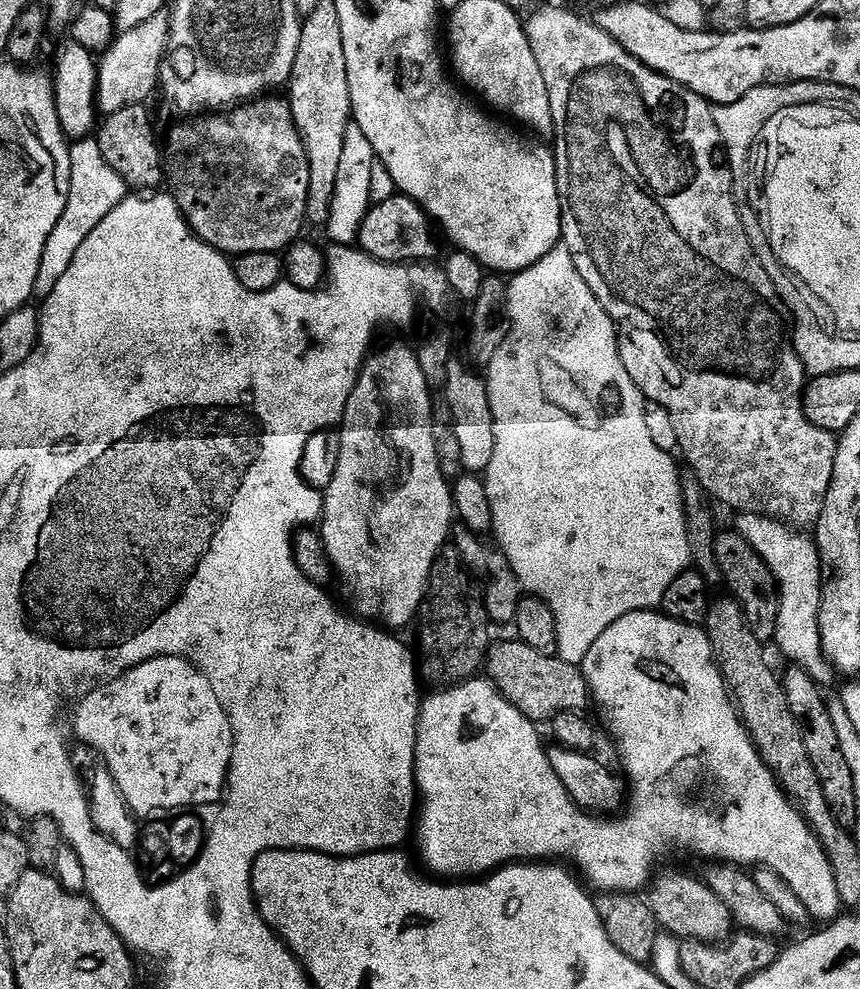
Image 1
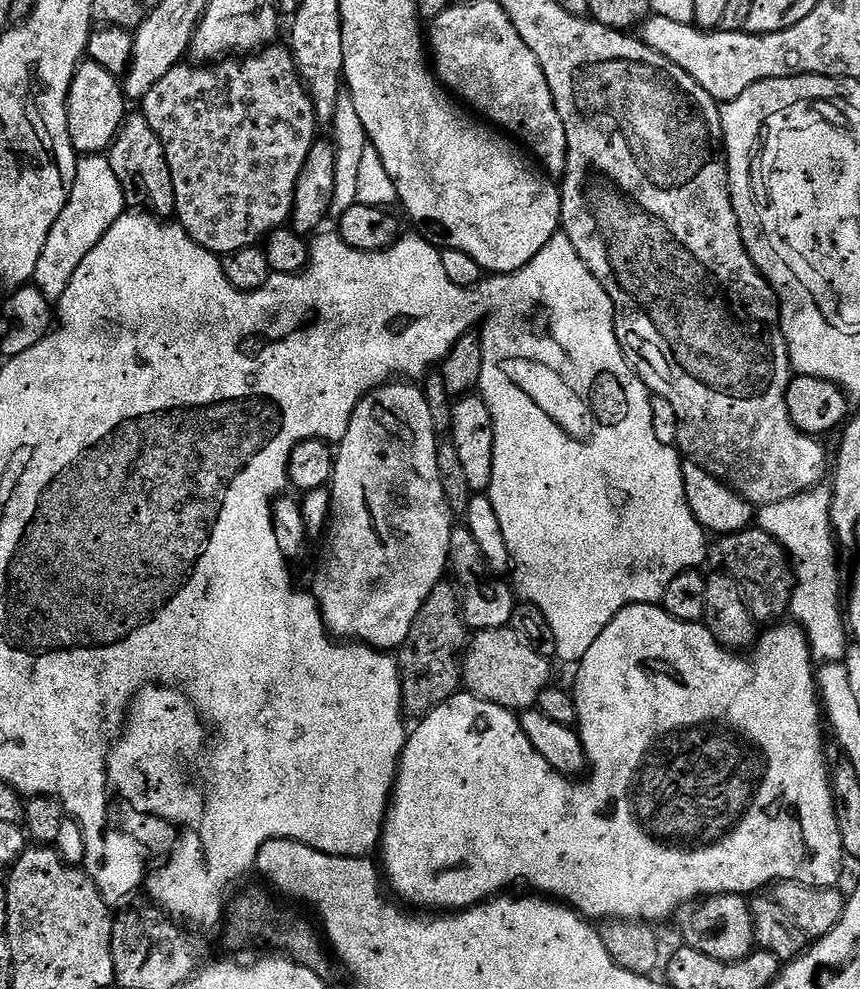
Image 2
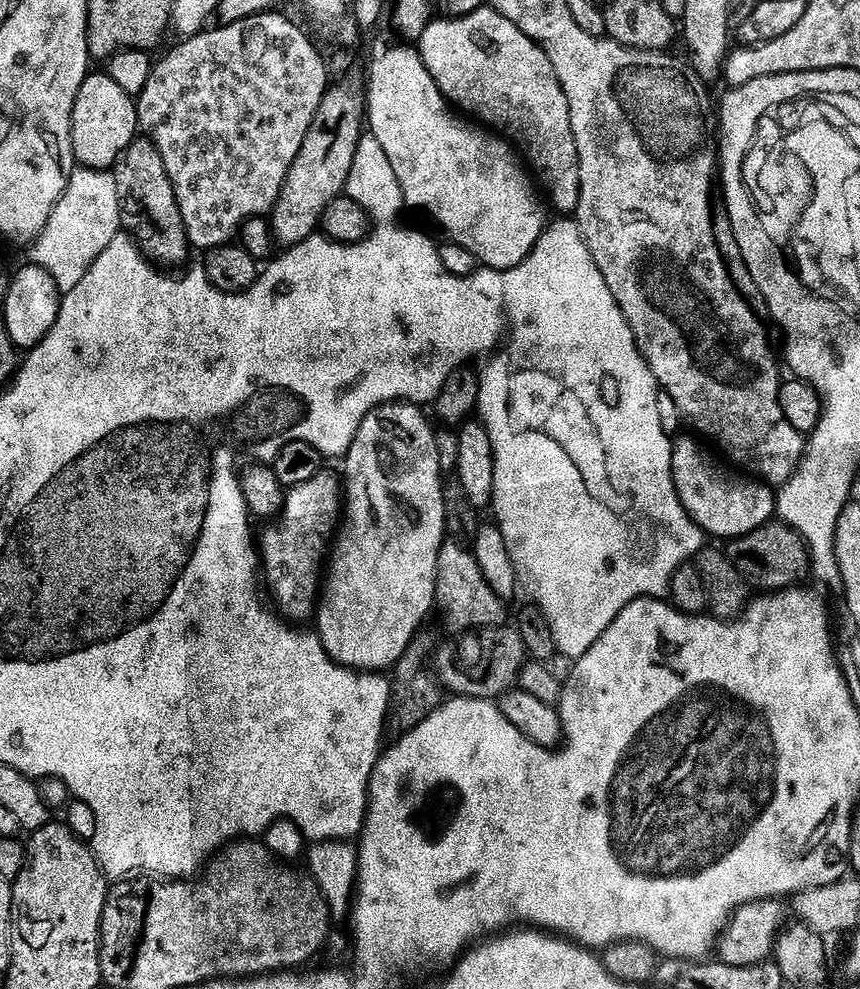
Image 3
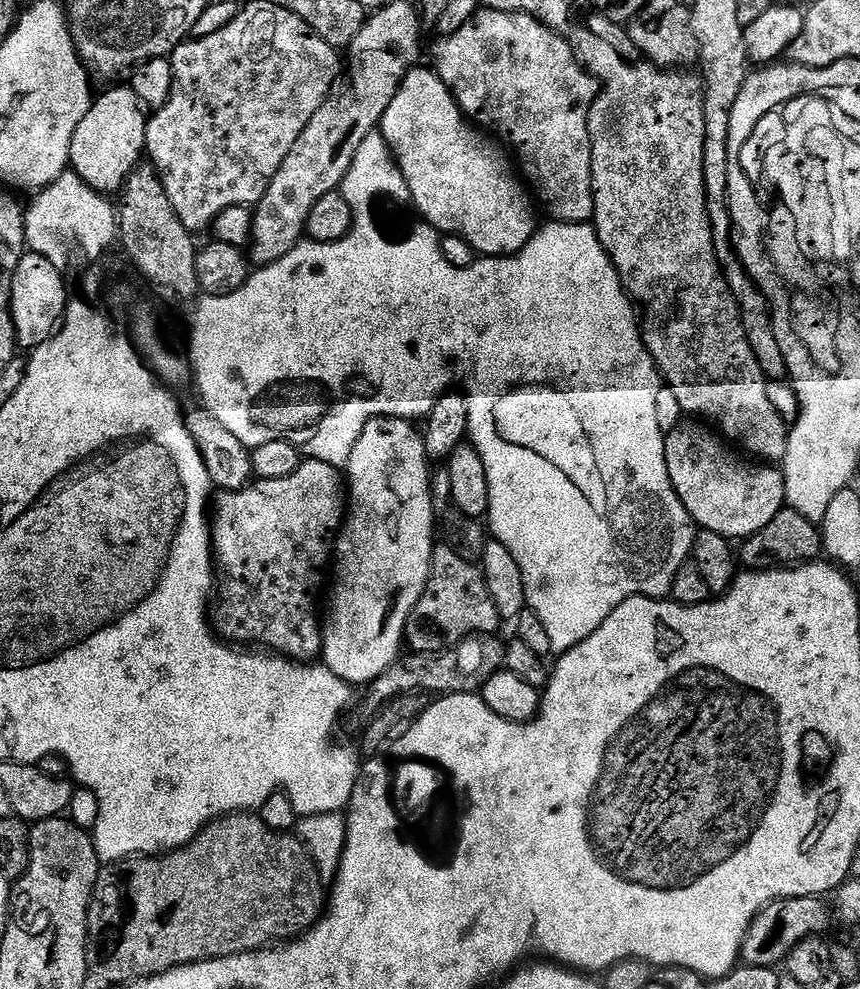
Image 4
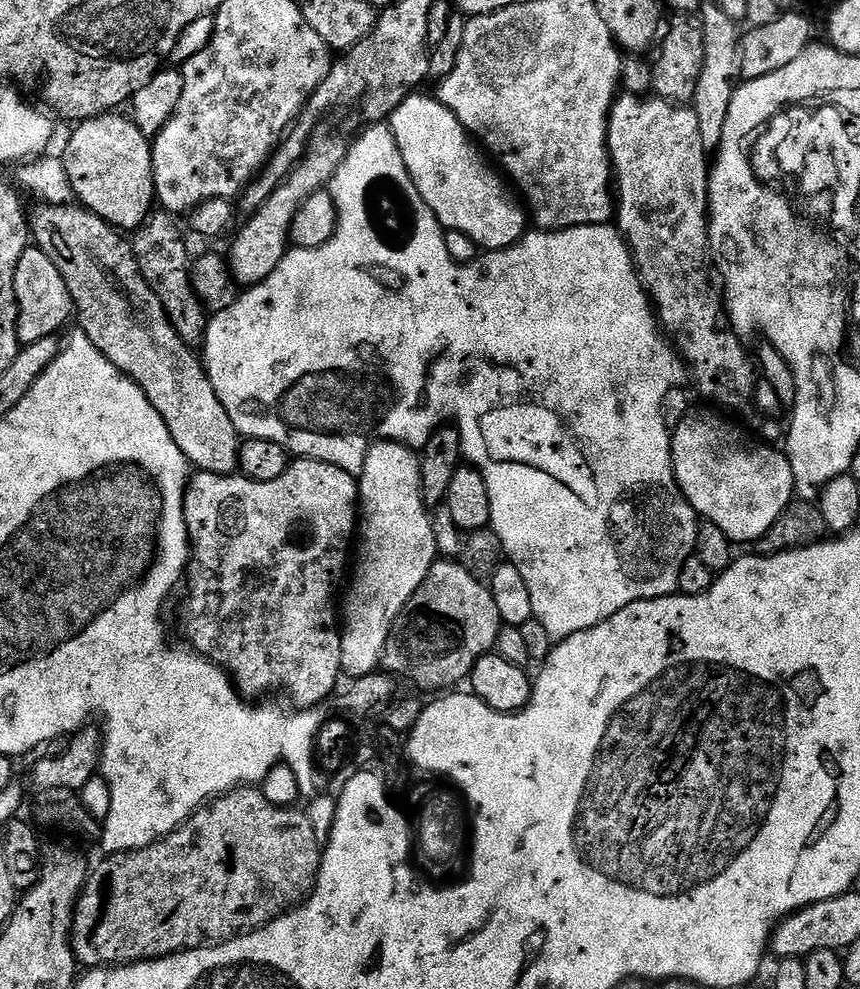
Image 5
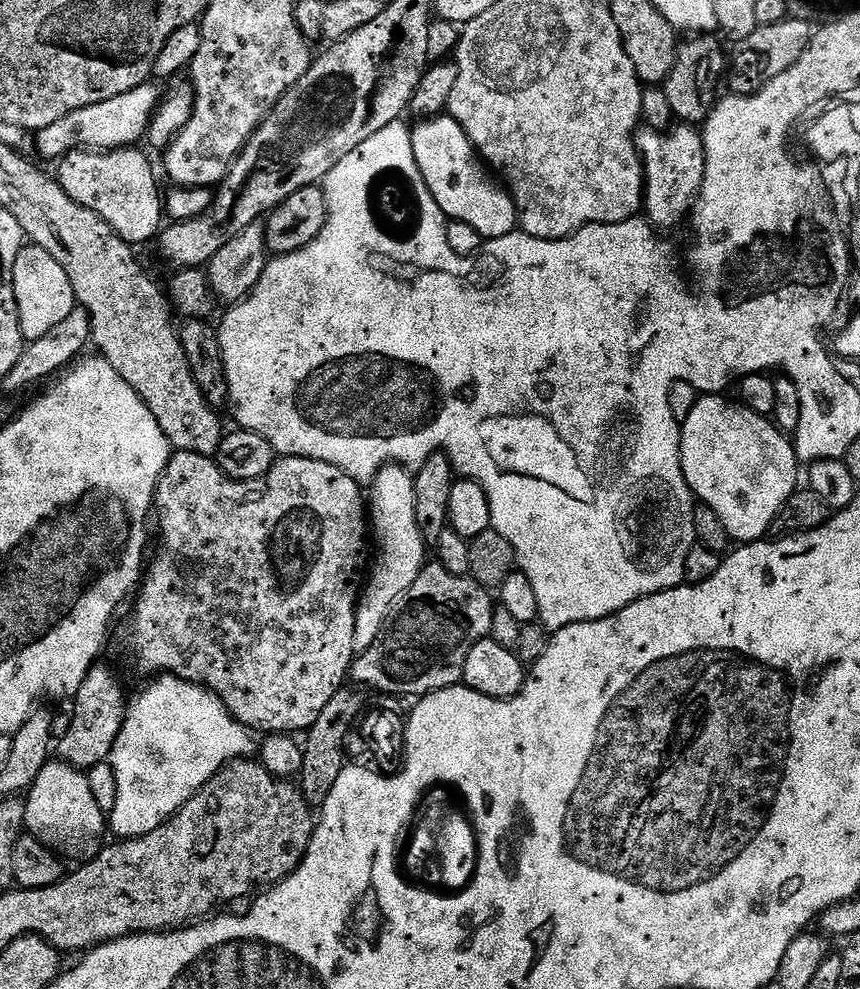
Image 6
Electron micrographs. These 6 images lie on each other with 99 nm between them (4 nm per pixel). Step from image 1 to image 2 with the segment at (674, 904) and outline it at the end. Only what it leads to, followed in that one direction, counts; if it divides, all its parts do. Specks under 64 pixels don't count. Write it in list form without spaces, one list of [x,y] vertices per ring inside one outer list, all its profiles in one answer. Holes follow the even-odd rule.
[[[726,892],[722,896],[707,897],[689,907],[683,916],[683,943],[687,947],[702,950],[702,954],[710,958],[718,958],[718,962],[738,962],[757,947],[752,905],[743,895]]]

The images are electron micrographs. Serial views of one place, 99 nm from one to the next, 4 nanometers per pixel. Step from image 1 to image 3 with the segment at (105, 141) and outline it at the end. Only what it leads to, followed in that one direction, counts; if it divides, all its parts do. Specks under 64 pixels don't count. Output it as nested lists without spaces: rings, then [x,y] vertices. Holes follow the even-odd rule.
[[[137,138],[120,156],[116,163],[114,175],[117,182],[118,202],[121,210],[120,227],[135,240],[140,253],[161,269],[171,269],[171,264],[180,264],[190,253],[186,226],[182,222],[182,210],[178,210],[178,198],[174,194],[174,186],[170,182],[170,174],[166,174],[166,162],[162,162],[162,154],[158,154],[158,146],[147,138]]]

